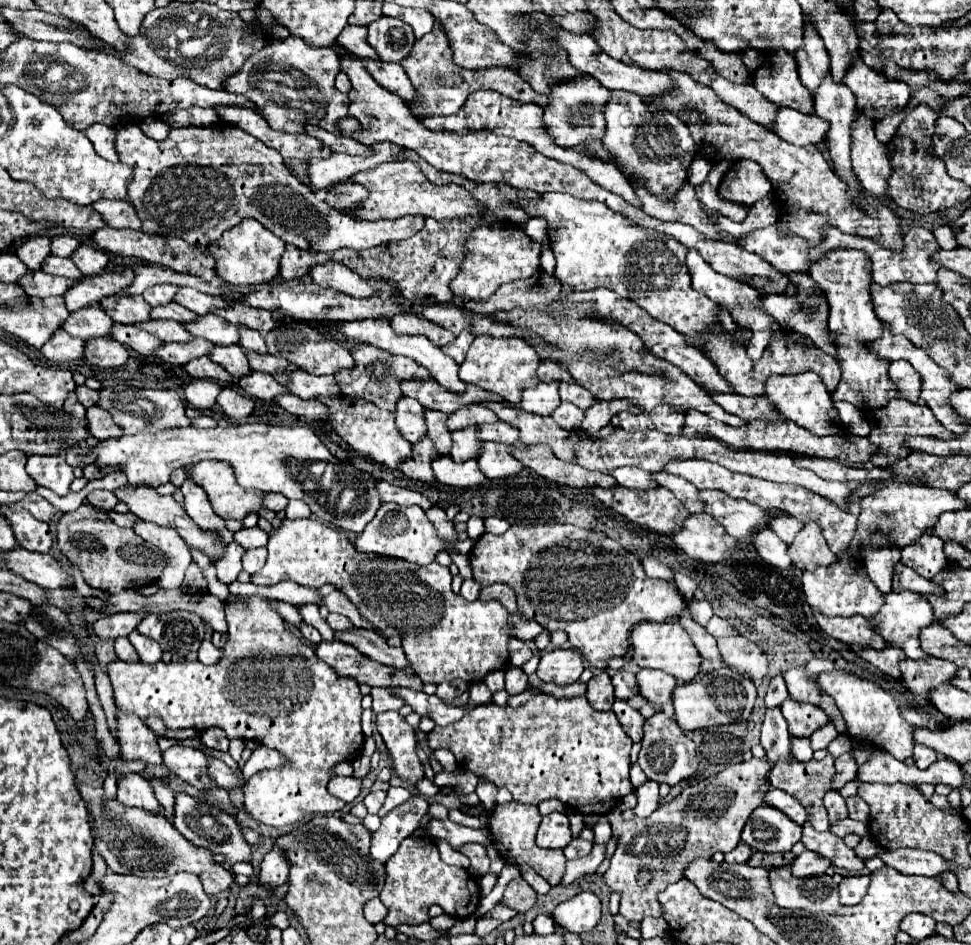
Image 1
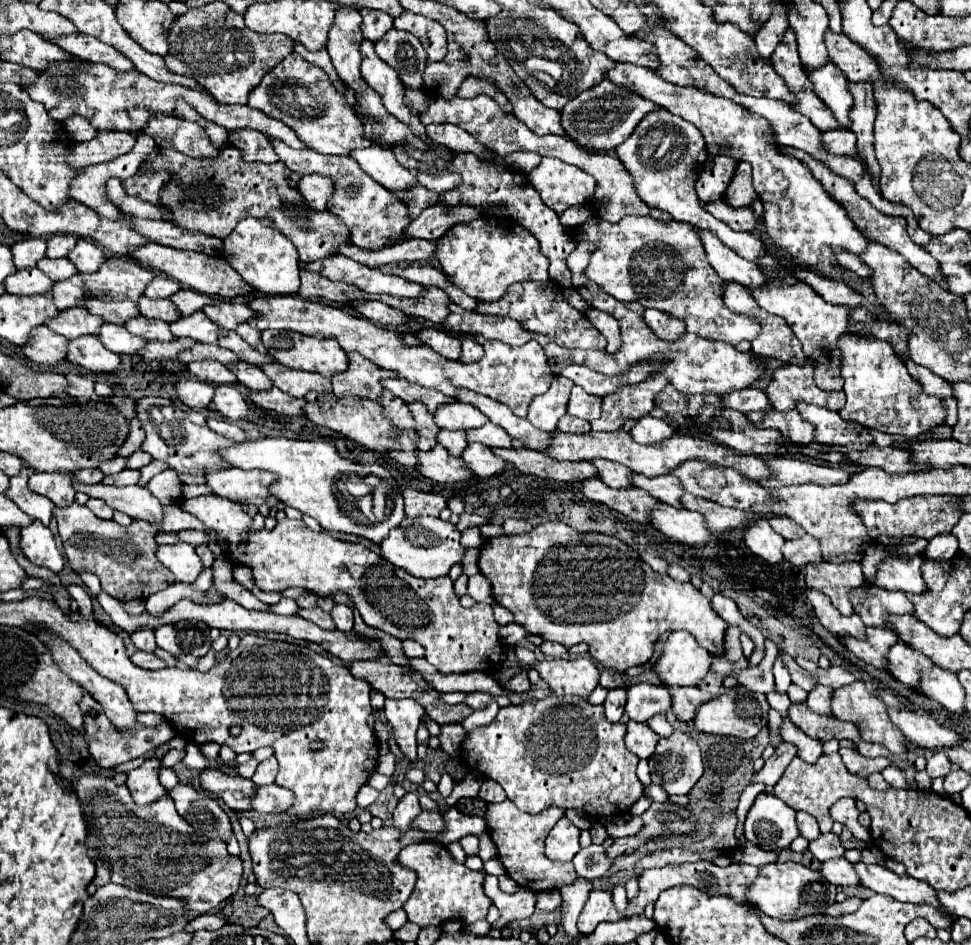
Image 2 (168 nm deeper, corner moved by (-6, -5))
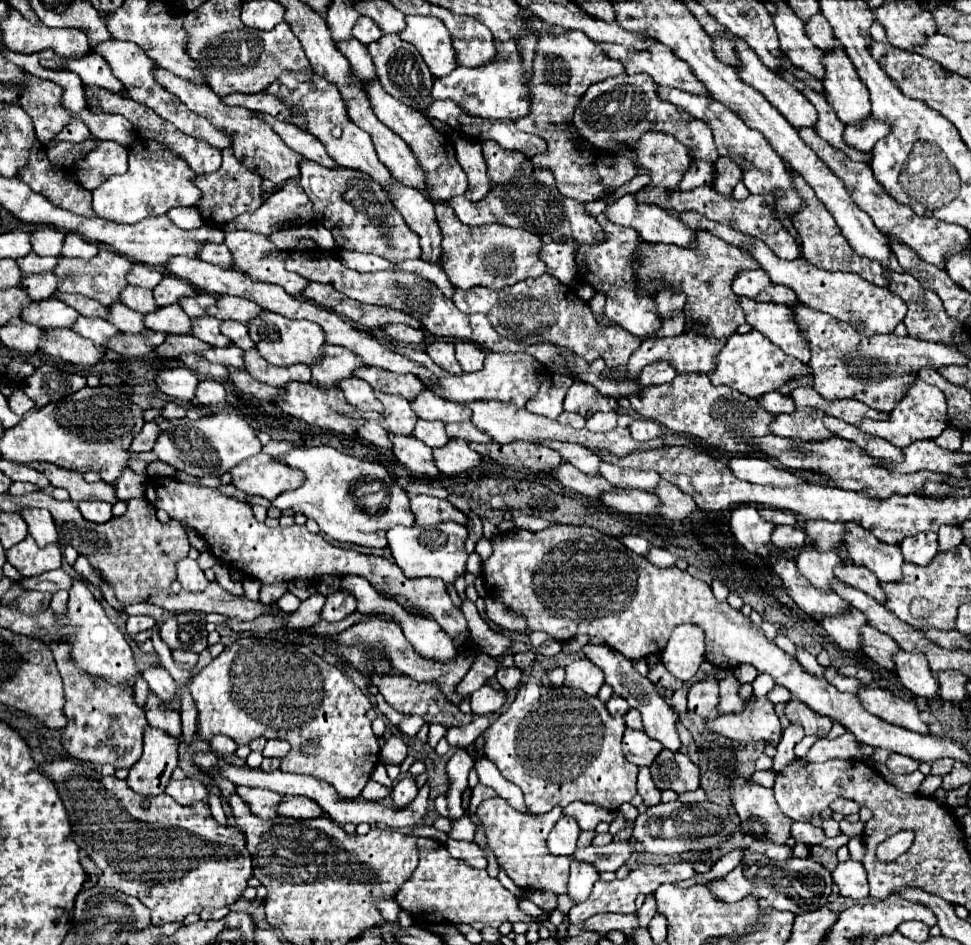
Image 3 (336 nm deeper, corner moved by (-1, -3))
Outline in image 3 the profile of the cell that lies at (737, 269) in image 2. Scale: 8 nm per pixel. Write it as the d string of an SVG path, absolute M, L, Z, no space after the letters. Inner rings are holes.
M746 271L740 273L734 279L732 285L734 293L740 297L750 297L754 301L772 301L772 303L784 303L784 305L796 305L798 297L796 293L786 285L774 285L766 271Z

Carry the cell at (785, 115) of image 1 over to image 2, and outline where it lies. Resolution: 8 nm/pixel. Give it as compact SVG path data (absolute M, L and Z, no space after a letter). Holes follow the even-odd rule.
M831 129L821 133L823 149L835 155L855 155L855 133L851 129Z

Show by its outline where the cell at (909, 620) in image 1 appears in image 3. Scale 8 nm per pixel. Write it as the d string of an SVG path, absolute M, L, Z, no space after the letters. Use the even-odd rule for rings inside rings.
M844 561L844 565L834 567L834 575L842 583L868 593L870 597L874 597L880 603L886 603L886 595L884 595L882 587L880 587L880 581L870 571L866 571L866 567L860 567L860 565L854 565L850 561Z

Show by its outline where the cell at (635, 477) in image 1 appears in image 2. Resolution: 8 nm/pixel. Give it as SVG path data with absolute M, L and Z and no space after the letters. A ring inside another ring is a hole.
M603 459L591 461L591 463L597 467L599 479L601 479L605 485L609 485L609 487L613 487L613 489L629 489L629 487L633 487L633 485L631 485L631 475L633 475L633 471L627 469L625 465L611 463L611 461L603 461Z

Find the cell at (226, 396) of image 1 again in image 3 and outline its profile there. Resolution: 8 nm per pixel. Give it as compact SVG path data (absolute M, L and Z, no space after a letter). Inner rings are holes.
M204 379L196 387L196 401L200 405L218 405L226 401L226 389L214 381L214 379Z

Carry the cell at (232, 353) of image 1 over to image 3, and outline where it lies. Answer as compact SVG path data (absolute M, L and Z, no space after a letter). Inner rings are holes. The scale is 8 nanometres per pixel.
M168 335L166 341L162 345L158 345L154 351L162 357L174 359L174 357L180 357L184 353L202 353L208 347L210 347L208 343L194 339L194 335Z

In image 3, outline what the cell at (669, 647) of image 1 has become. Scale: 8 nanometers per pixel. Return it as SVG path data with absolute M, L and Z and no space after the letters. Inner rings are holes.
M696 625L674 629L662 651L662 663L680 681L688 681L704 661L704 631Z

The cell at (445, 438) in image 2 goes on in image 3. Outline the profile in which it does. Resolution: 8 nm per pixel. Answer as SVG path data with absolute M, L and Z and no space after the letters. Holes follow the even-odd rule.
M418 419L412 435L420 441L424 441L428 447L442 447L448 443L448 435L444 431L444 423L442 421L424 421Z

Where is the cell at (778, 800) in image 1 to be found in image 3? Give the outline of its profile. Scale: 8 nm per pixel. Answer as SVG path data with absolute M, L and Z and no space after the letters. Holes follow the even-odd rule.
M794 823L792 837L804 845L820 845L826 839L824 831L820 827L814 827L812 823Z

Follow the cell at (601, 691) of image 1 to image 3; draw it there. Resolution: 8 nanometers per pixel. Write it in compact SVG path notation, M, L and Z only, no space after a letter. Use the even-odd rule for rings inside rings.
M612 695L610 697L610 701L606 703L606 707L608 707L608 713L612 715L612 717L624 717L626 713L628 713L628 703L626 703L626 699L622 699L622 697L618 697L618 695Z

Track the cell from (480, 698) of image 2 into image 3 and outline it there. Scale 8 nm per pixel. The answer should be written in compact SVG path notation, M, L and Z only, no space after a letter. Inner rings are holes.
M484 685L484 687L480 687L478 691L472 693L472 713L474 715L496 713L504 703L506 703L506 693L496 691L488 685Z

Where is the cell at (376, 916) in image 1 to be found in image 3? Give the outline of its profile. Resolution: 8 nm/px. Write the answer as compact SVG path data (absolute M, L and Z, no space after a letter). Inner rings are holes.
M384 899L382 903L378 901L376 905L378 905L376 909L382 913L382 919L384 919L384 921L388 921L388 923L396 923L396 919L398 919L398 911L400 911L396 899Z

